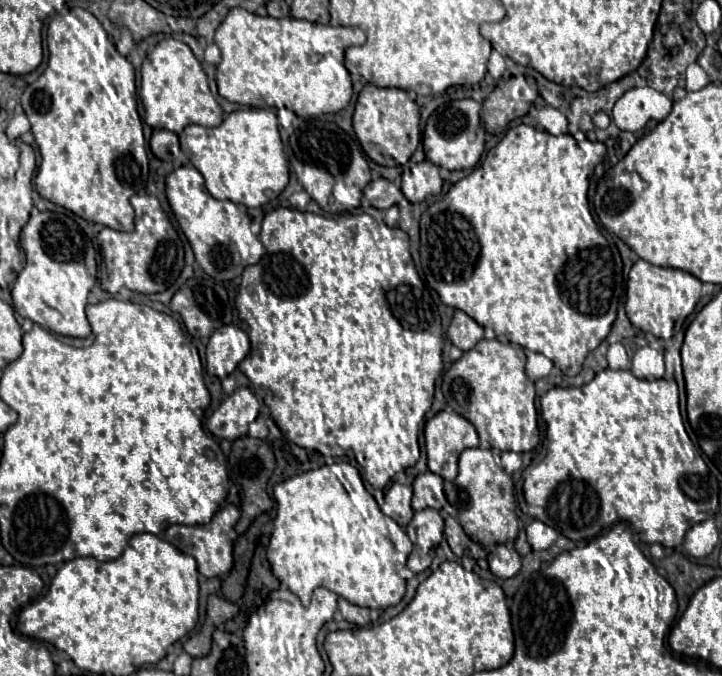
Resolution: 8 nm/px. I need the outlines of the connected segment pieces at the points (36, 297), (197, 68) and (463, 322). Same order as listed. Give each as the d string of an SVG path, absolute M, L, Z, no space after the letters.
M34 211L20 233L20 245L26 253L26 267L22 269L22 273L18 275L12 287L12 301L16 313L24 319L38 323L44 329L48 327L48 331L56 335L68 335L80 339L88 337L90 325L84 315L84 309L86 309L86 297L96 284L96 250L88 235L80 229L80 225L72 217L64 213Z
M162 39L142 63L142 87L140 99L144 107L144 123L154 129L168 129L182 133L188 125L216 127L224 119L220 105L210 93L206 73L192 53L192 49L176 39Z
M456 311L454 319L448 327L448 337L458 349L468 351L484 337L484 329L472 317L468 317L464 311Z

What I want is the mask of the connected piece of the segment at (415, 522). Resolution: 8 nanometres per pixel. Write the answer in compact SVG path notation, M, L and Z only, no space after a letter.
M422 509L414 513L412 521L406 527L406 533L414 545L408 557L410 571L420 573L430 567L436 555L436 547L444 537L442 529L444 529L444 519L436 509Z

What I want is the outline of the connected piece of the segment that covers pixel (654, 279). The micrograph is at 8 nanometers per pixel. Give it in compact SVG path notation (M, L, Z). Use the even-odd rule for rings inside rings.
M638 259L632 265L628 287L626 287L626 315L634 327L642 329L644 333L652 333L660 339L670 339L674 335L674 325L678 319L686 319L698 299L700 299L702 281L696 279L692 273L672 269L672 267L656 267L644 259Z

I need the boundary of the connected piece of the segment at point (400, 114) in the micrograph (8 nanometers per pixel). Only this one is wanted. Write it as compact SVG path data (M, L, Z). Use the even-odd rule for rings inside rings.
M366 83L358 95L354 111L354 133L364 153L378 165L404 165L420 143L420 107L406 95L404 89L380 89Z

